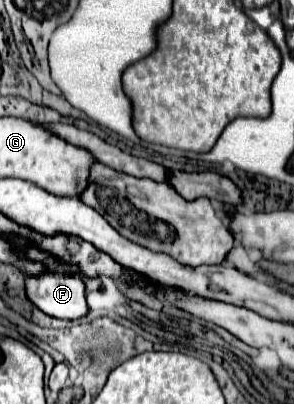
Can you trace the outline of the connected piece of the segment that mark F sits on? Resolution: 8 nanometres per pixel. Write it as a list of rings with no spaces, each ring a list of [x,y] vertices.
[[[48,272],[26,278],[28,298],[48,316],[78,320],[88,314],[86,286],[78,274]]]

